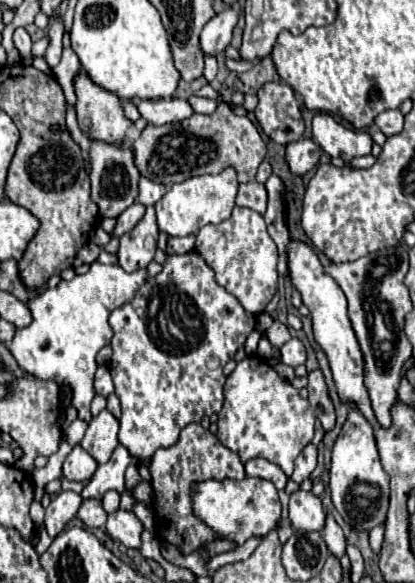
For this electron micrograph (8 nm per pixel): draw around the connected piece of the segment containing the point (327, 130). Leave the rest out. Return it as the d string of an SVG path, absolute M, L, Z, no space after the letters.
M328 113L314 115L312 121L314 141L330 155L342 157L344 163L350 163L354 157L372 153L372 137L368 131L356 131L340 125Z

